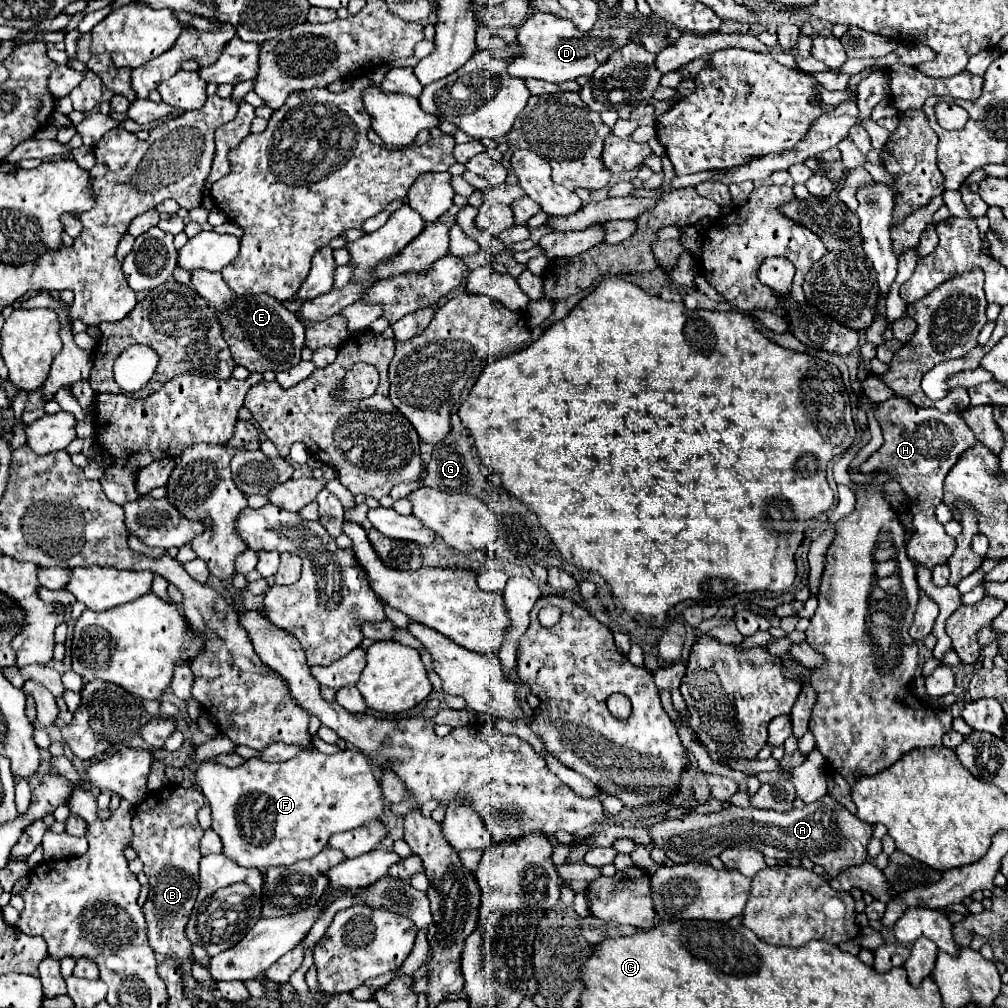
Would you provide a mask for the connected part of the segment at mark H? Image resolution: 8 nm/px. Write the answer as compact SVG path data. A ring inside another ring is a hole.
M900 396L876 404L874 416L882 426L884 444L860 466L860 472L888 472L896 482L900 482L910 502L914 524L914 534L906 546L910 560L920 562L928 568L944 564L952 556L956 542L936 520L934 508L942 502L942 488L948 470L956 464L960 452L970 448L976 438L972 436L972 430L964 424L960 414L944 414L934 408L916 408L910 400Z

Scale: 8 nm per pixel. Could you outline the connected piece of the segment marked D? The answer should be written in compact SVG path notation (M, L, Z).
M534 12L526 18L526 22L516 30L516 44L520 48L520 56L508 62L508 74L518 78L538 78L546 82L566 82L576 80L578 76L592 76L594 70L610 58L610 54L622 48L628 40L636 40L644 44L652 54L658 54L666 48L666 24L658 20L658 16L634 16L610 28L592 28L588 32L580 32L572 28L570 20L556 18L554 14Z

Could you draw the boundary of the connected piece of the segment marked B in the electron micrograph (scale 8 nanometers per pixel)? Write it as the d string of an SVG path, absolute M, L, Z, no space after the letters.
M168 784L158 792L150 792L142 804L136 806L132 818L132 848L144 862L144 874L150 882L148 900L142 906L148 942L156 954L172 956L178 962L192 960L192 942L186 936L186 924L196 900L198 862L202 858L198 842L204 830L198 824L196 812L204 804L204 796L196 788Z

